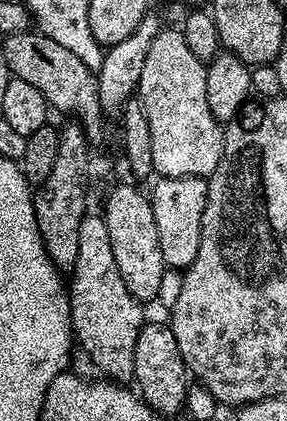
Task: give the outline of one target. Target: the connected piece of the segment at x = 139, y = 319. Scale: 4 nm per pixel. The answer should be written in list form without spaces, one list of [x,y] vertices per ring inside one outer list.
[[[88,213],[81,221],[81,245],[77,249],[77,261],[69,275],[69,298],[74,342],[78,346],[80,343],[91,354],[92,365],[97,370],[104,371],[108,380],[120,385],[126,384],[135,374],[135,350],[139,330],[145,322],[145,307],[131,296],[129,289],[125,289],[125,281],[121,281],[121,269],[117,269],[117,261],[113,261],[113,245],[109,245],[109,229],[102,214]]]

